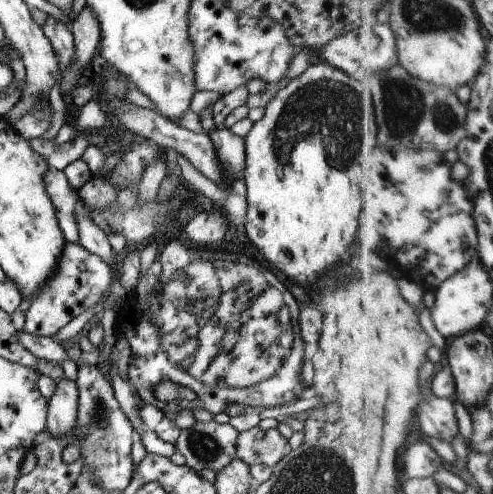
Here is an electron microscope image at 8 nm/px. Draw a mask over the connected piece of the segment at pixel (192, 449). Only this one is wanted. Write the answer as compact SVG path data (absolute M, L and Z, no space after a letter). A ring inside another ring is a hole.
M195 421L190 428L179 430L173 446L192 471L208 468L216 472L235 457L236 440L237 432L228 423Z

